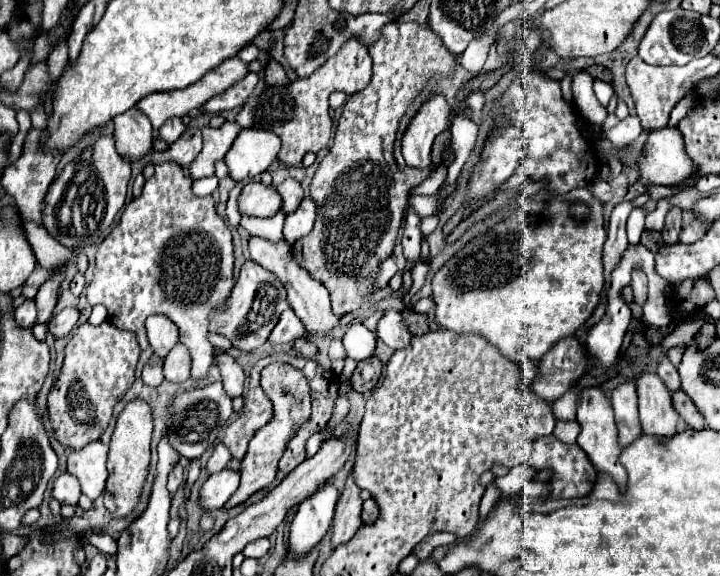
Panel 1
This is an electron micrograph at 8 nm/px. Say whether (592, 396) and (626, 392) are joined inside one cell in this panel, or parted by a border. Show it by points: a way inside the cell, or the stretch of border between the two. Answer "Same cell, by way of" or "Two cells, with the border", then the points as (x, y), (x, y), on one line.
Two cells, with the border (609, 395), (609, 398), (612, 403), (612, 408), (614, 411), (616, 426), (618, 429), (618, 444), (622, 448)

